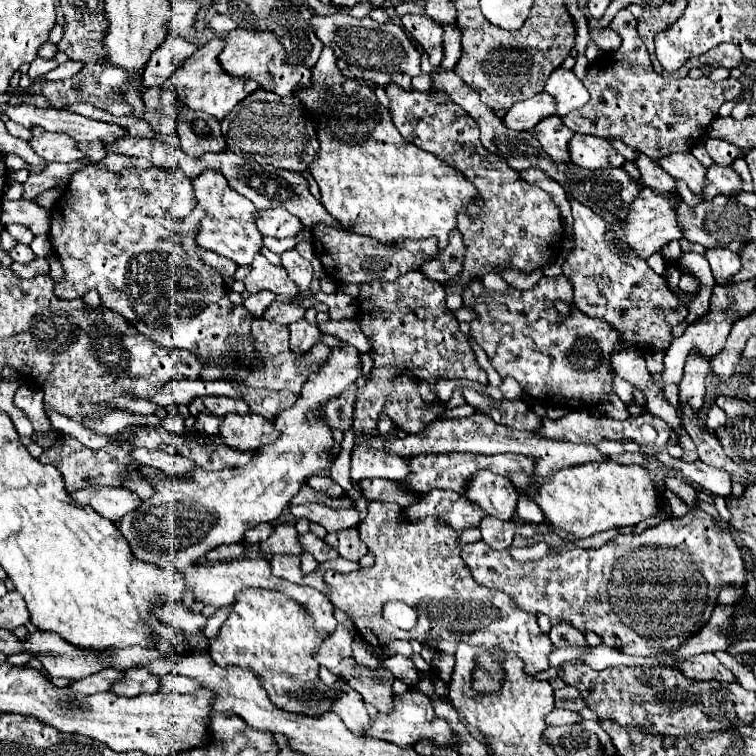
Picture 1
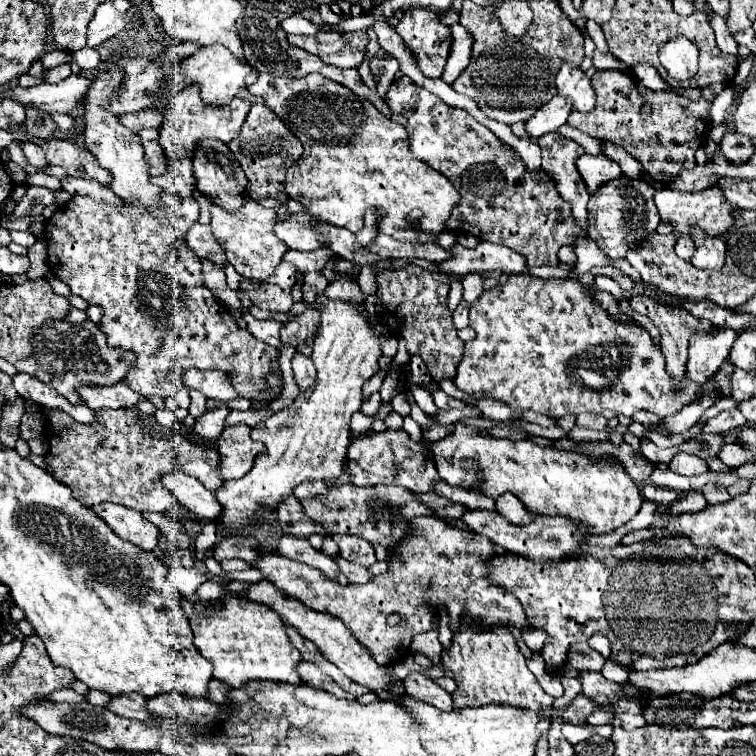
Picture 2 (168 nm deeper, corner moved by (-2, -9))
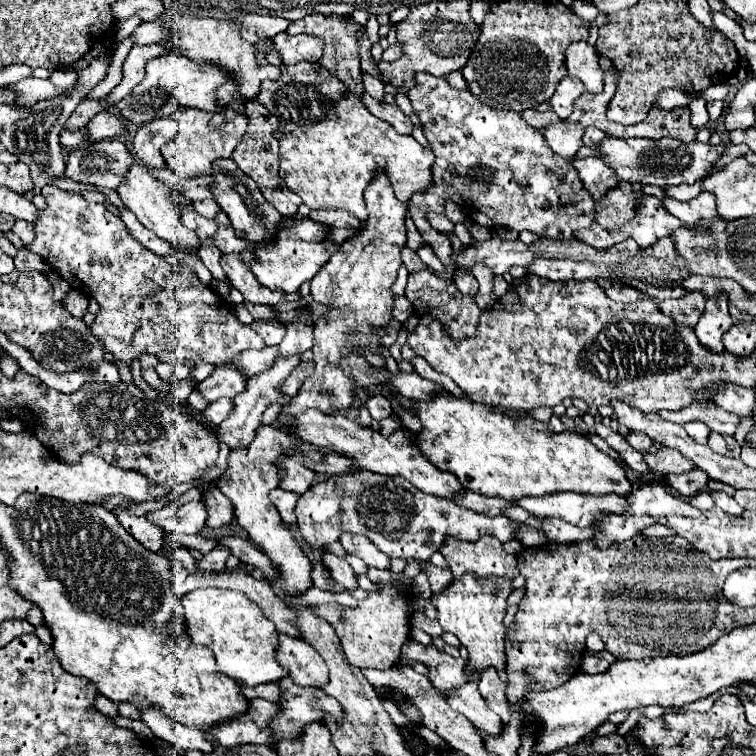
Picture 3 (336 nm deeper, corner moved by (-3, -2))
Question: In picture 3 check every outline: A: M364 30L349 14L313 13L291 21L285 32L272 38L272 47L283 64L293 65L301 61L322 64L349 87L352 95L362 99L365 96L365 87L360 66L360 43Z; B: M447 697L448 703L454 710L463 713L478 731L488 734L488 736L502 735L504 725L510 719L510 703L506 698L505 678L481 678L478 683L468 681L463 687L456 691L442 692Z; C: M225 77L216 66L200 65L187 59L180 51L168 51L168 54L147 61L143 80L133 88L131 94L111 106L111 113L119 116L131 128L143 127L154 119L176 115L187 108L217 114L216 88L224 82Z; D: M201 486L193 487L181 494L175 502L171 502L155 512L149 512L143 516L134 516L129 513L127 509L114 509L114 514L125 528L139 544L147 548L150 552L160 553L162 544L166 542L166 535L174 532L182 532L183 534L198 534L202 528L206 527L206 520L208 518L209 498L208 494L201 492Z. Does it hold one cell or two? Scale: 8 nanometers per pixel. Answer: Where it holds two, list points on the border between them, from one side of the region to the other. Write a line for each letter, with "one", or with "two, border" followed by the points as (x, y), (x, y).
A: two, border (286, 31), (290, 35), (307, 33), (319, 38), (323, 42), (319, 62)
B: two, border (478, 683), (477, 688), (480, 696), (504, 724)
C: one
D: two, border (143, 518), (153, 523), (165, 535)

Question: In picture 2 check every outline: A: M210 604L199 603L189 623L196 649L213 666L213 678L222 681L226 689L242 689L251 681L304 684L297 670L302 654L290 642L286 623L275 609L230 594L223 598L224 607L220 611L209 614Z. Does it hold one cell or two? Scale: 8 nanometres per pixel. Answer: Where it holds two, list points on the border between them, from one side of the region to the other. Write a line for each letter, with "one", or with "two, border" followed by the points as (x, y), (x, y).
A: one

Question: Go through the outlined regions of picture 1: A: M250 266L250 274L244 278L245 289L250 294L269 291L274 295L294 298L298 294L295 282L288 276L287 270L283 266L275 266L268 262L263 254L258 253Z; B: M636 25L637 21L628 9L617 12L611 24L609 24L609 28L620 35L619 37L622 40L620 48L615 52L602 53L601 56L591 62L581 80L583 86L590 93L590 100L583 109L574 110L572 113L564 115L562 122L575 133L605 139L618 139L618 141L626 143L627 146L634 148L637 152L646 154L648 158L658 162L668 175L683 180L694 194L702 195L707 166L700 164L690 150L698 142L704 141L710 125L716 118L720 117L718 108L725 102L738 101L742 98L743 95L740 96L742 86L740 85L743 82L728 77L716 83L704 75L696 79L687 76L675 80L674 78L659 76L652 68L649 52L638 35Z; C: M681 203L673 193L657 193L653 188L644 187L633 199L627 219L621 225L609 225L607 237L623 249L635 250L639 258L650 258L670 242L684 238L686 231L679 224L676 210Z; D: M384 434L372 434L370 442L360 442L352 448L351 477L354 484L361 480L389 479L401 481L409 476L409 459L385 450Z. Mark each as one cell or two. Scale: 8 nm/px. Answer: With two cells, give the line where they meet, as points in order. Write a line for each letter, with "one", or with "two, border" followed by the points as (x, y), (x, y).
A: one
B: two, border (690, 152), (668, 153), (658, 161)
C: one
D: one

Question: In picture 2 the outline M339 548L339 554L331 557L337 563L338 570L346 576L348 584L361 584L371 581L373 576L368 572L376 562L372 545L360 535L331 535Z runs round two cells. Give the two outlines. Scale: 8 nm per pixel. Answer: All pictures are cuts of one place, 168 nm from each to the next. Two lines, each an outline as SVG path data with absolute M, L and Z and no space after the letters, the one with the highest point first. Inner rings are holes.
M334 534L331 535L339 548L339 554L346 561L361 567L371 567L376 562L372 545L360 535Z
M340 554L331 557L337 563L338 570L341 574L346 576L348 584L361 584L371 581L373 576L368 572L368 568L353 564L353 562L346 561Z

